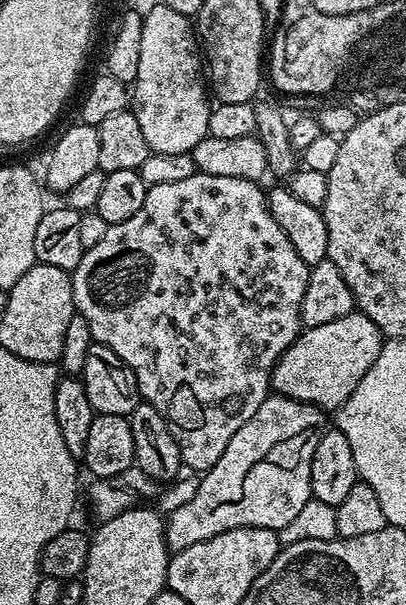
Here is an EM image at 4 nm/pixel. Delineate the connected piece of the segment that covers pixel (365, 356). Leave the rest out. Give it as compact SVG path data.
M358 309L350 311L337 321L300 330L299 335L281 353L277 365L271 370L271 391L331 413L342 407L345 401L361 385L361 377L369 373L369 365L377 361L385 342L379 327L369 321Z

